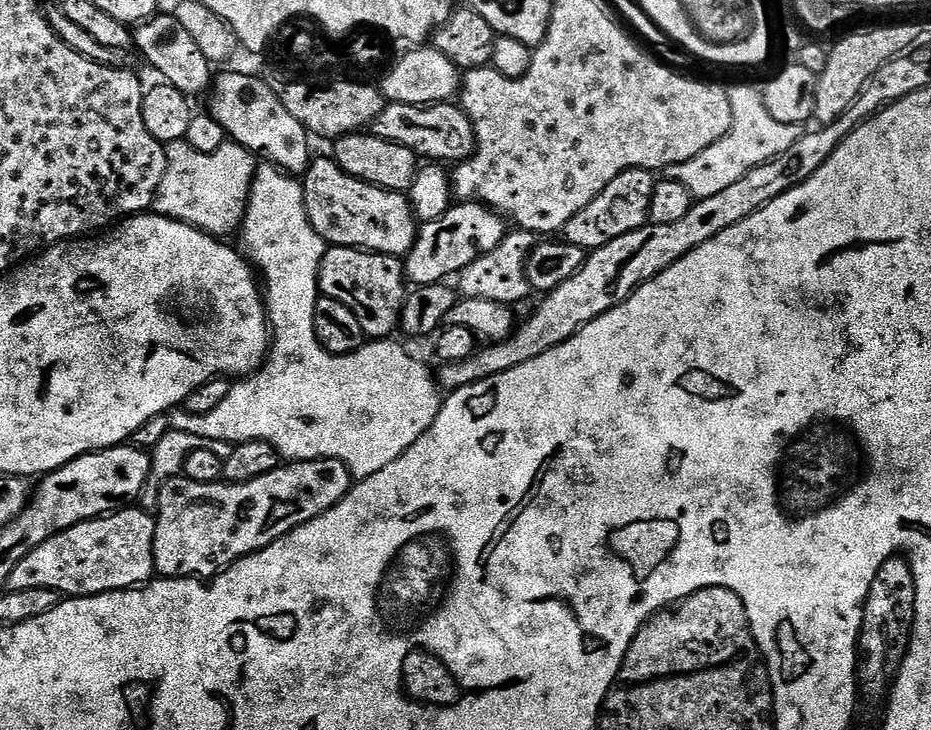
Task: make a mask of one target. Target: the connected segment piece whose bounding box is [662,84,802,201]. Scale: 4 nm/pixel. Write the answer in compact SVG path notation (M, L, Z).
M748 84L731 85L728 97L732 107L730 130L726 130L726 134L718 138L714 146L706 146L702 154L663 169L663 179L682 182L682 186L690 190L693 201L714 198L714 194L719 194L733 182L738 182L738 178L746 178L746 174L750 174L754 166L762 166L762 162L770 162L778 158L778 154L790 150L790 146L794 146L794 142L798 142L802 134L801 125L778 122L770 115L770 110L766 110L764 93L759 87L751 88Z

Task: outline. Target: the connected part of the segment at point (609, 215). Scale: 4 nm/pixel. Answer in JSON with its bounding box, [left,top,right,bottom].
[562,168,657,250]

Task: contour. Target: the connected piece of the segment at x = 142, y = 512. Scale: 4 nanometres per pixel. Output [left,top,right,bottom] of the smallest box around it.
[7,506,156,598]

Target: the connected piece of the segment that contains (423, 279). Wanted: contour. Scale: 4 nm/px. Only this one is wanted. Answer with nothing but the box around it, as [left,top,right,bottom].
[403,202,506,285]

